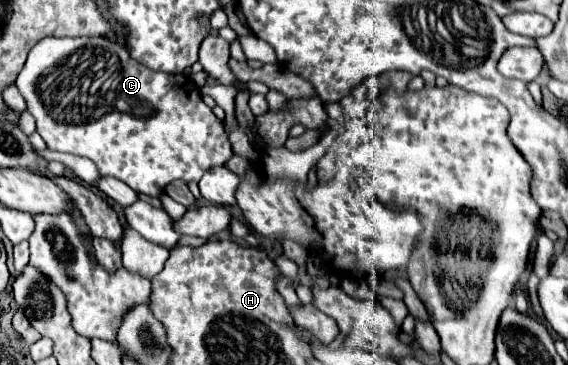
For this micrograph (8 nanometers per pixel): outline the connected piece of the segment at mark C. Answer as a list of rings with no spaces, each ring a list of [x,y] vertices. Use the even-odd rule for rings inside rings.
[[[48,37],[48,39],[42,39],[40,43],[36,43],[36,47],[32,47],[24,69],[16,77],[16,87],[20,89],[22,97],[26,99],[28,111],[36,119],[36,131],[40,133],[40,137],[46,141],[46,145],[52,151],[86,157],[86,159],[96,163],[96,167],[98,167],[102,177],[112,175],[112,177],[124,181],[126,185],[130,185],[136,193],[144,193],[144,195],[150,195],[150,197],[160,197],[164,193],[166,185],[172,183],[172,181],[178,181],[178,179],[184,181],[184,183],[200,181],[200,177],[208,169],[212,169],[216,165],[222,165],[224,159],[228,159],[228,155],[232,153],[228,135],[222,129],[220,119],[216,119],[212,109],[200,99],[200,89],[186,75],[182,75],[182,73],[174,75],[174,73],[154,73],[154,71],[148,71],[144,65],[132,61],[128,49],[124,49],[122,45],[118,45],[118,43],[114,43],[114,41],[106,39],[106,37]]]

